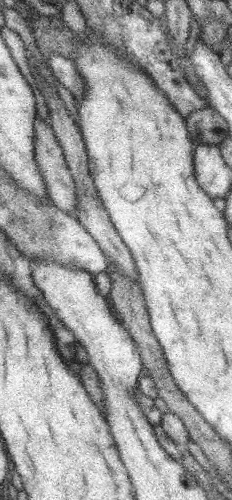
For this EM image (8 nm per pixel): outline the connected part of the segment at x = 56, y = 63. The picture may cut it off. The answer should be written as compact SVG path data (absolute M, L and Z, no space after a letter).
M51 53L49 55L47 64L51 69L53 77L62 87L68 89L72 98L76 100L77 104L80 104L83 93L85 93L85 83L77 70L76 64L72 60L66 59L57 53Z

